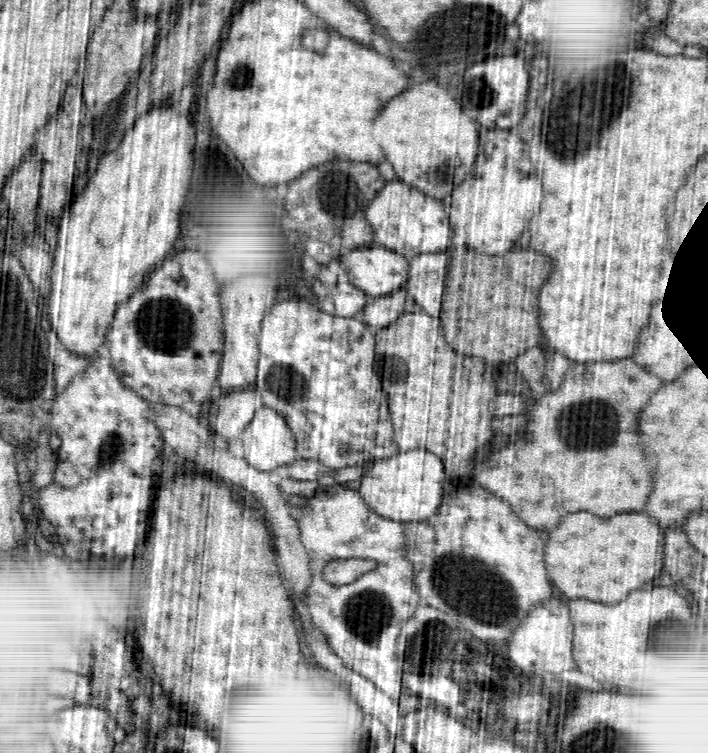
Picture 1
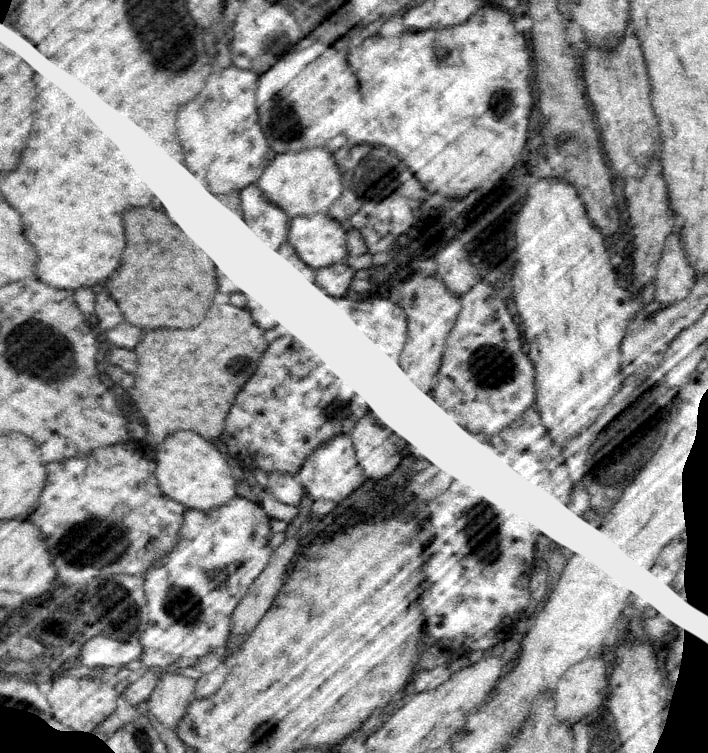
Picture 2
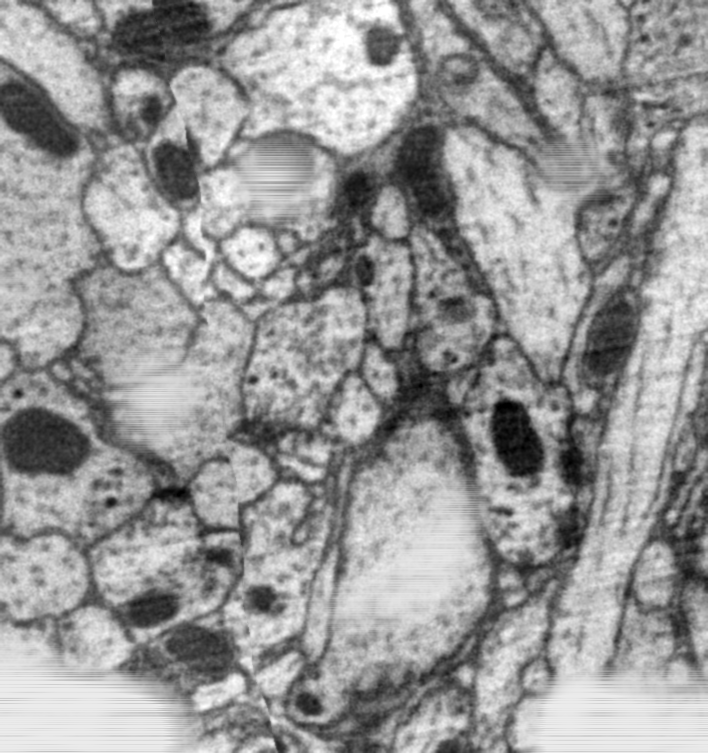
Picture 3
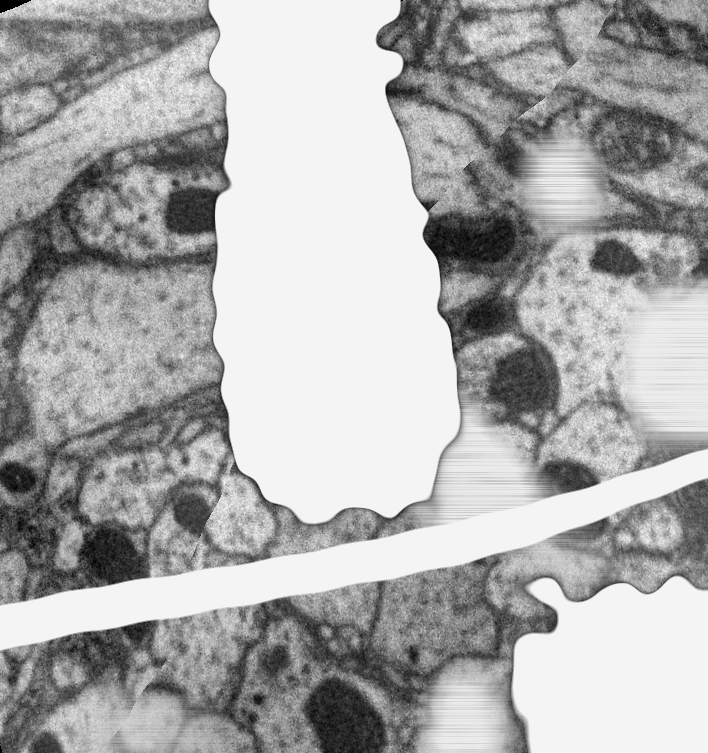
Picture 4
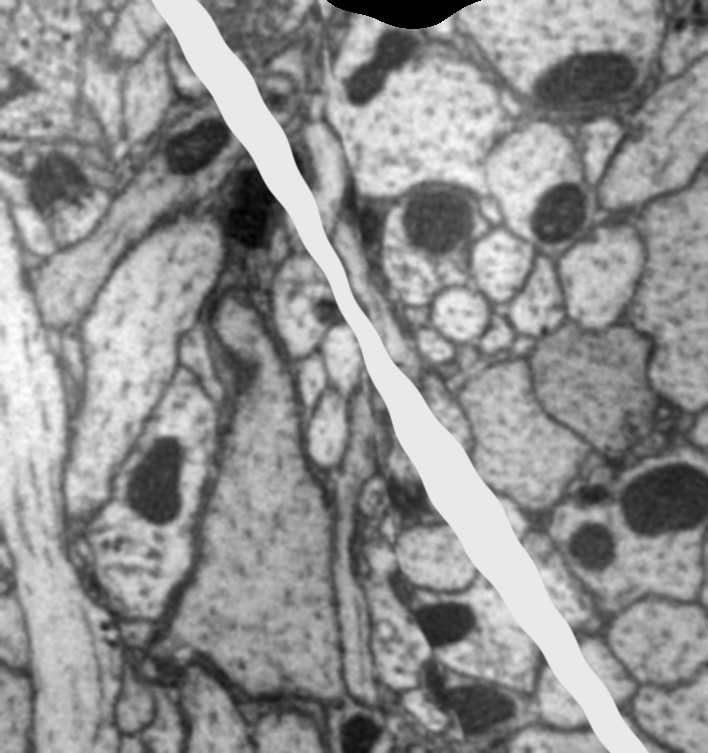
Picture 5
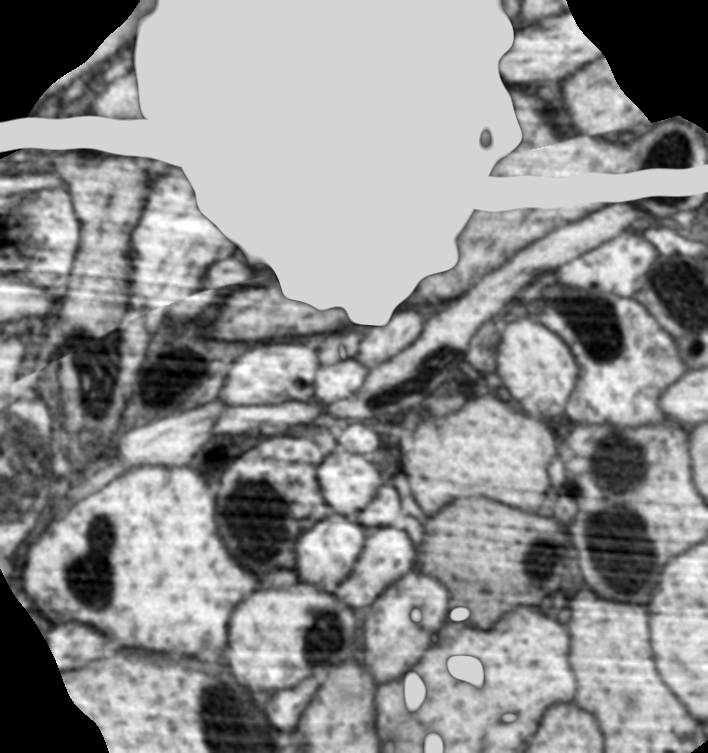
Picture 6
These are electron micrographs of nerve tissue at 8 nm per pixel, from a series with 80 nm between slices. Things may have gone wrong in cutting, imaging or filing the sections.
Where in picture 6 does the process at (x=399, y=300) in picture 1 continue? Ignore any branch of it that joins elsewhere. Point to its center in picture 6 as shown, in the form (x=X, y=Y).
(x=383, y=510)

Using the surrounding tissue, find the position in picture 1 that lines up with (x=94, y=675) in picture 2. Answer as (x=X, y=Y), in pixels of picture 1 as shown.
(x=429, y=712)

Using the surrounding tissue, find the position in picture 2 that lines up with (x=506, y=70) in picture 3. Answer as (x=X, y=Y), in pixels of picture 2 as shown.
(x=614, y=158)

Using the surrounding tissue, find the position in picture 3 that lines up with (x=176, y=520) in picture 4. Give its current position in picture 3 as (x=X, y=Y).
(x=226, y=578)

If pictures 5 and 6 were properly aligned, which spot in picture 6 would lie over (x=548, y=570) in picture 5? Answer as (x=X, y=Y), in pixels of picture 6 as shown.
(x=611, y=410)

